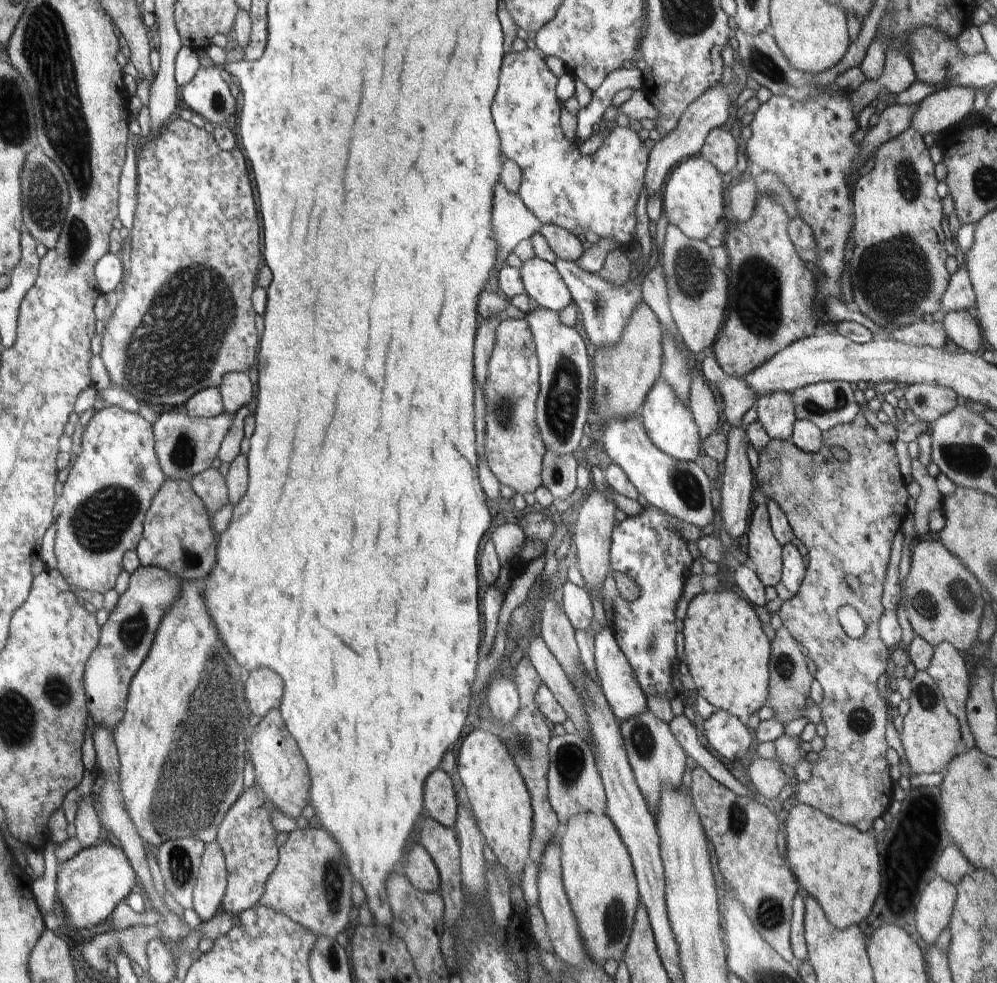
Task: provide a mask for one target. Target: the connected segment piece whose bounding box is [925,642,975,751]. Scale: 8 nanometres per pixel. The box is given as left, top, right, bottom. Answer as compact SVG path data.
M942 642L933 648L933 656L925 672L936 682L948 711L960 720L961 738L968 751L975 746L975 741L967 724L966 700L971 680L962 656L952 644Z

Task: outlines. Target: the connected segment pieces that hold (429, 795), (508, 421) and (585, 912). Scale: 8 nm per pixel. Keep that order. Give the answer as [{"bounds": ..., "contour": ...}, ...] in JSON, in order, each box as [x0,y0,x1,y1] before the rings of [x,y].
[{"bounds":[424,770,458,829],"contour":[[[434,770],[424,782],[424,808],[428,816],[445,828],[453,829],[458,816],[458,802],[450,774]]]},{"bounds":[484,317,547,494],"contour":[[[503,317],[495,331],[494,347],[488,360],[484,401],[486,404],[486,442],[484,444],[488,467],[498,482],[517,494],[534,493],[542,484],[542,462],[547,452],[536,426],[536,402],[540,390],[540,368],[534,336],[526,318]]]},{"bounds":[559,812,641,965],"contour":[[[582,812],[570,816],[568,823],[562,827],[559,837],[562,883],[570,908],[578,920],[578,932],[582,932],[582,940],[586,940],[586,950],[590,958],[602,965],[610,958],[623,960],[624,952],[630,942],[636,910],[641,901],[634,866],[620,832],[614,828],[612,820],[606,814],[596,816],[592,812]]]}]

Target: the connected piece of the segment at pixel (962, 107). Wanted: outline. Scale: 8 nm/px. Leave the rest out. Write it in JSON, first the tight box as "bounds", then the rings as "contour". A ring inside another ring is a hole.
{"bounds":[910,86,977,137],"contour":[[[954,86],[936,91],[919,102],[918,110],[912,114],[910,127],[914,128],[922,137],[926,136],[926,134],[938,137],[941,132],[948,131],[974,110],[974,96],[977,89],[970,88],[970,86]]]}

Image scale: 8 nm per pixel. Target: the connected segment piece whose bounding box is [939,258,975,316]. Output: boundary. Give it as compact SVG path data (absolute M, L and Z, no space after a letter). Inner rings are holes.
M964 258L961 269L951 276L946 292L940 298L942 311L939 316L958 310L973 311L974 307L975 293L970 283L970 276L968 276L966 258Z

